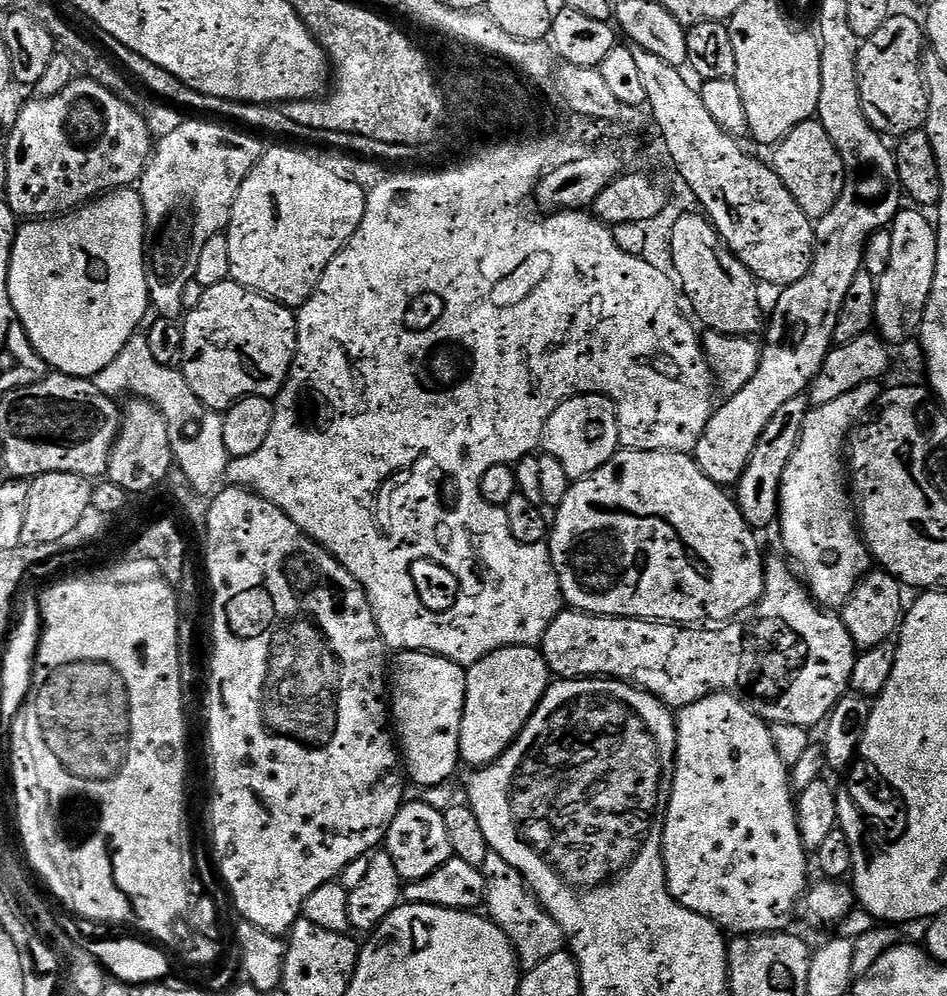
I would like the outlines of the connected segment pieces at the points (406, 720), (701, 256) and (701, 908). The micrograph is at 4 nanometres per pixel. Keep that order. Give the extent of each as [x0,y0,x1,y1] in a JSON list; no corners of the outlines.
[[390,652,468,788],[671,212,766,337],[664,692,810,936]]

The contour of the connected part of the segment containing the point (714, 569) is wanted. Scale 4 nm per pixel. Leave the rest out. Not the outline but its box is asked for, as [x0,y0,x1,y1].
[547,448,768,626]

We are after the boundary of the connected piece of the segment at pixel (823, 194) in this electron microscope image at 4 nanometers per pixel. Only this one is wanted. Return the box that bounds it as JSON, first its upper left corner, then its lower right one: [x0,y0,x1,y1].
[774,118,844,222]

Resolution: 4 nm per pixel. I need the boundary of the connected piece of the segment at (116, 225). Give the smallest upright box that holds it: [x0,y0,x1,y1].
[8,186,150,378]

